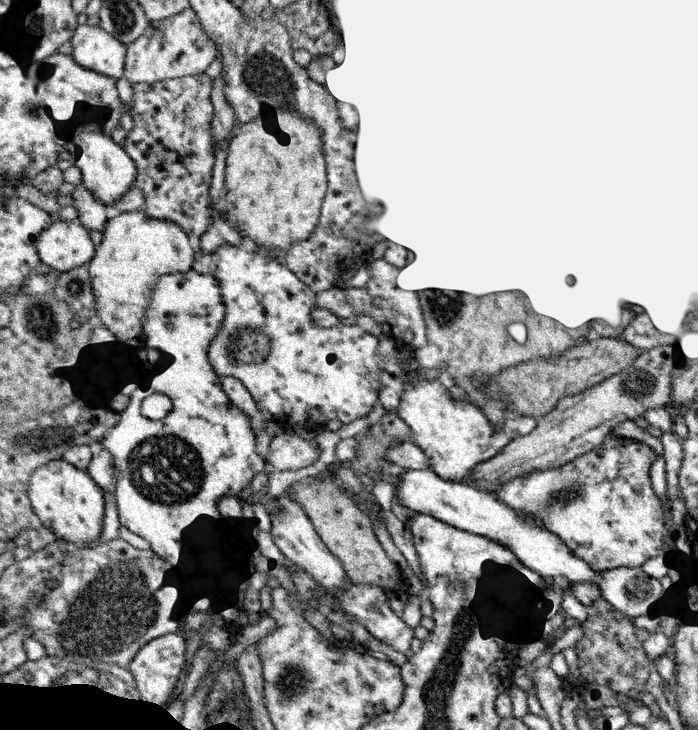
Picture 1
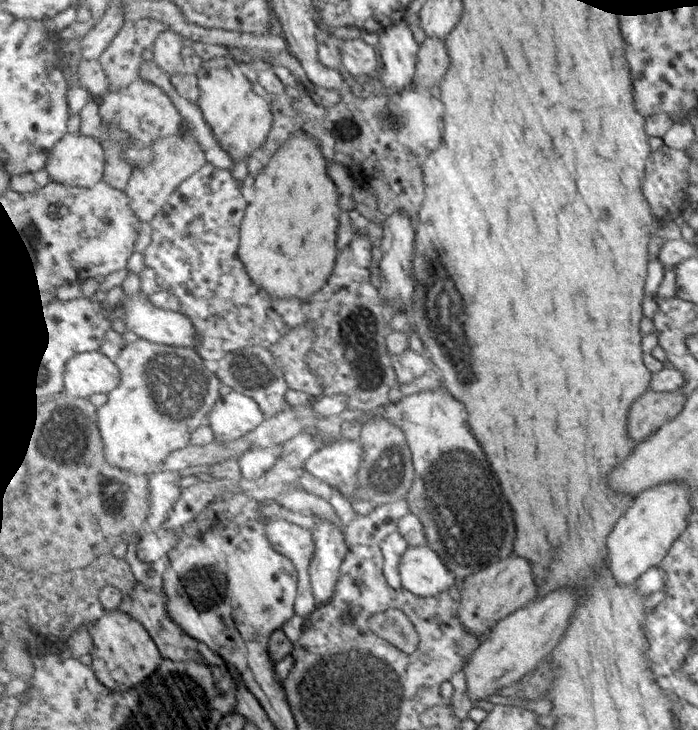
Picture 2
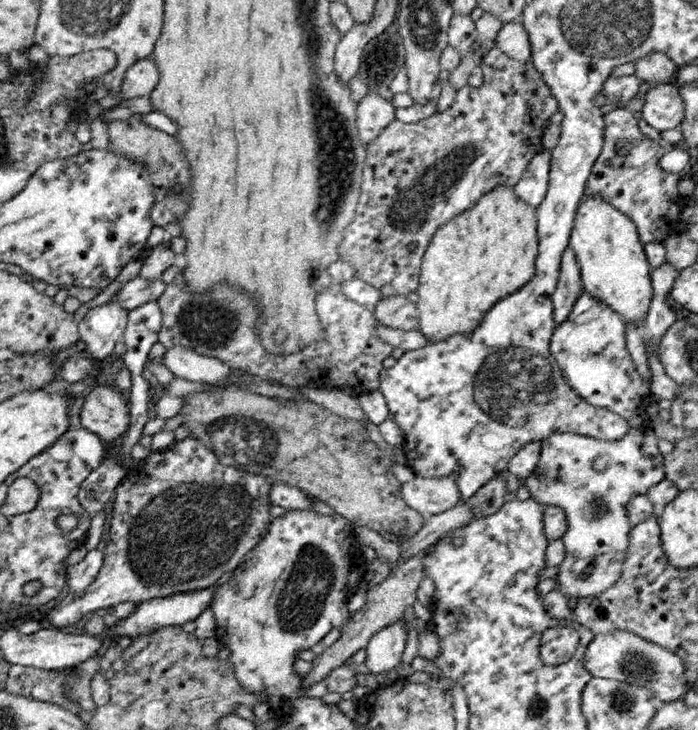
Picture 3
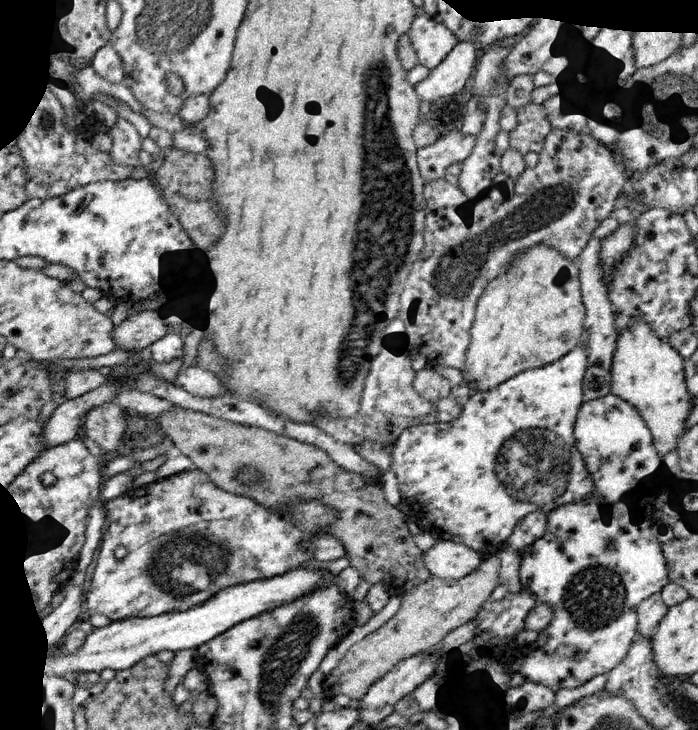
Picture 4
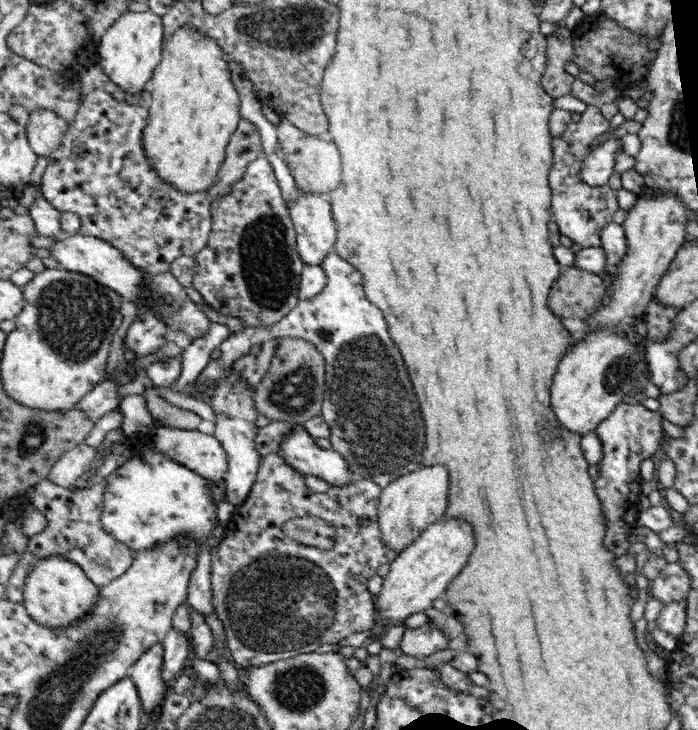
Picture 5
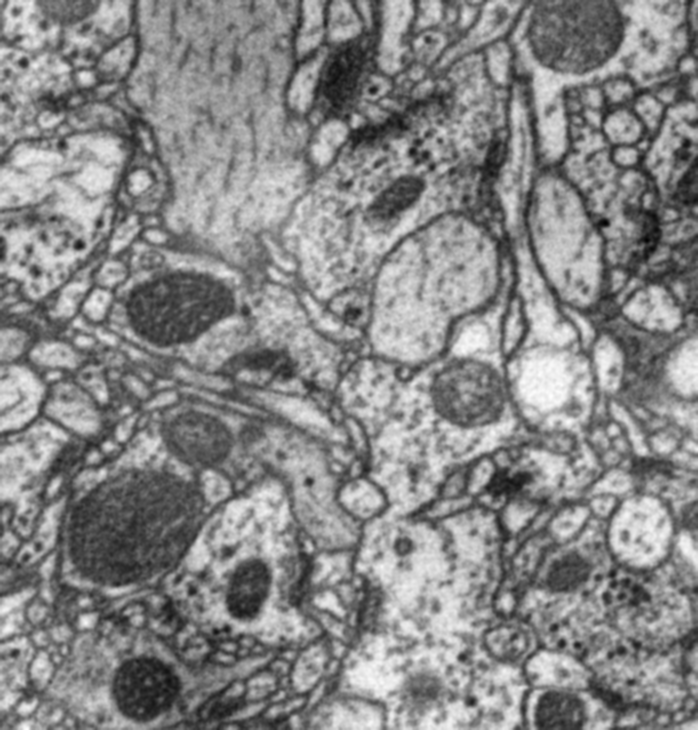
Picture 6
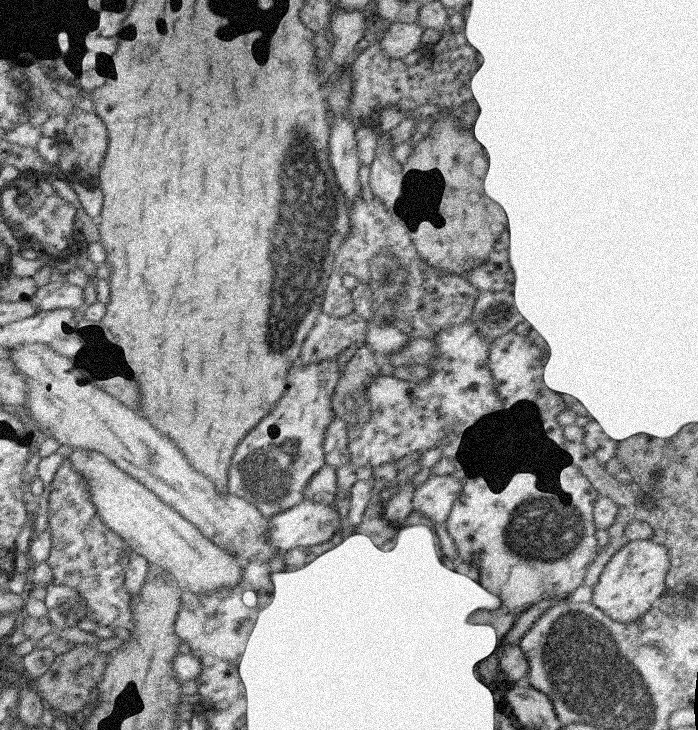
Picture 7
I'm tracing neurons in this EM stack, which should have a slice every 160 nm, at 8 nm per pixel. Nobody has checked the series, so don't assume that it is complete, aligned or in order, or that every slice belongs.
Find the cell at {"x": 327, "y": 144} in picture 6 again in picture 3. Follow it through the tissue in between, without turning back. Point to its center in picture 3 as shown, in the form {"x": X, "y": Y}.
{"x": 373, "y": 113}

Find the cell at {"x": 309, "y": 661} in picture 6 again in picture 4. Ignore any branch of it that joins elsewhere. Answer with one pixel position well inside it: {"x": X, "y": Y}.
{"x": 379, "y": 702}

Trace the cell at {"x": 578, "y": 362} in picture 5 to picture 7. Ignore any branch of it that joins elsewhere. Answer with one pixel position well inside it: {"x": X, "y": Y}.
{"x": 126, "y": 507}

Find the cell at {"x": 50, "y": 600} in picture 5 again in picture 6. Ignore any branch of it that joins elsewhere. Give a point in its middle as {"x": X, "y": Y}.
{"x": 640, "y": 530}

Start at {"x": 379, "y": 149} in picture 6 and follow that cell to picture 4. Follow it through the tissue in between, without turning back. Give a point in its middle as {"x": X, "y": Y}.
{"x": 557, "y": 203}

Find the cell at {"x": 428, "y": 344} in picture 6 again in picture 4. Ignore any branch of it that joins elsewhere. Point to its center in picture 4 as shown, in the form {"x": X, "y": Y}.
{"x": 531, "y": 316}

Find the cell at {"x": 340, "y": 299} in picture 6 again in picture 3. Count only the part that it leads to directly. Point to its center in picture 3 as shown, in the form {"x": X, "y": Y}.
{"x": 399, "y": 314}

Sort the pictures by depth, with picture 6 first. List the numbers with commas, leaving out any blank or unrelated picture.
6, 3, 4, 1, 7, 2, 5

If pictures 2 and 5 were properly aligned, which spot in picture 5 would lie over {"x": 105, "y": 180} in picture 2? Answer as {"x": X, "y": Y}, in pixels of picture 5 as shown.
{"x": 0, "y": 106}

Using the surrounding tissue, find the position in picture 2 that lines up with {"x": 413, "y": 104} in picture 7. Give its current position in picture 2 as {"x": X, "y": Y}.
{"x": 331, "y": 157}

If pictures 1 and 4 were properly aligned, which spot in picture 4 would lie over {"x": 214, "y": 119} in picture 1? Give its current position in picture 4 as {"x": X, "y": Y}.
{"x": 605, "y": 247}

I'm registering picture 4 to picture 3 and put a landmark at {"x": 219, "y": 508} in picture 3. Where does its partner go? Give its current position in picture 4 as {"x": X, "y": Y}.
{"x": 221, "y": 542}

